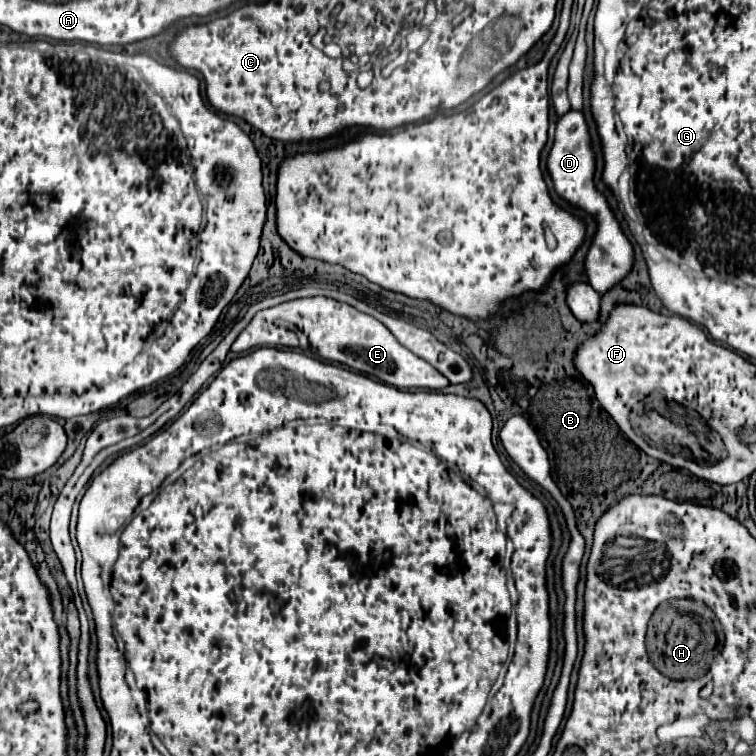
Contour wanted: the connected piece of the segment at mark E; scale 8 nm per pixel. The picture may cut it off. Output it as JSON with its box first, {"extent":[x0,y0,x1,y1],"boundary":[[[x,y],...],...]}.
{"extent":[231,297,449,389],"boundary":[[[305,297],[293,299],[269,309],[259,311],[251,323],[241,331],[235,339],[231,351],[243,353],[253,347],[289,347],[311,351],[313,355],[343,363],[359,373],[373,375],[387,385],[395,385],[399,389],[443,389],[449,381],[427,361],[413,355],[405,349],[393,335],[387,331],[383,323],[375,317],[357,311],[355,307],[329,299],[329,297]]]}

